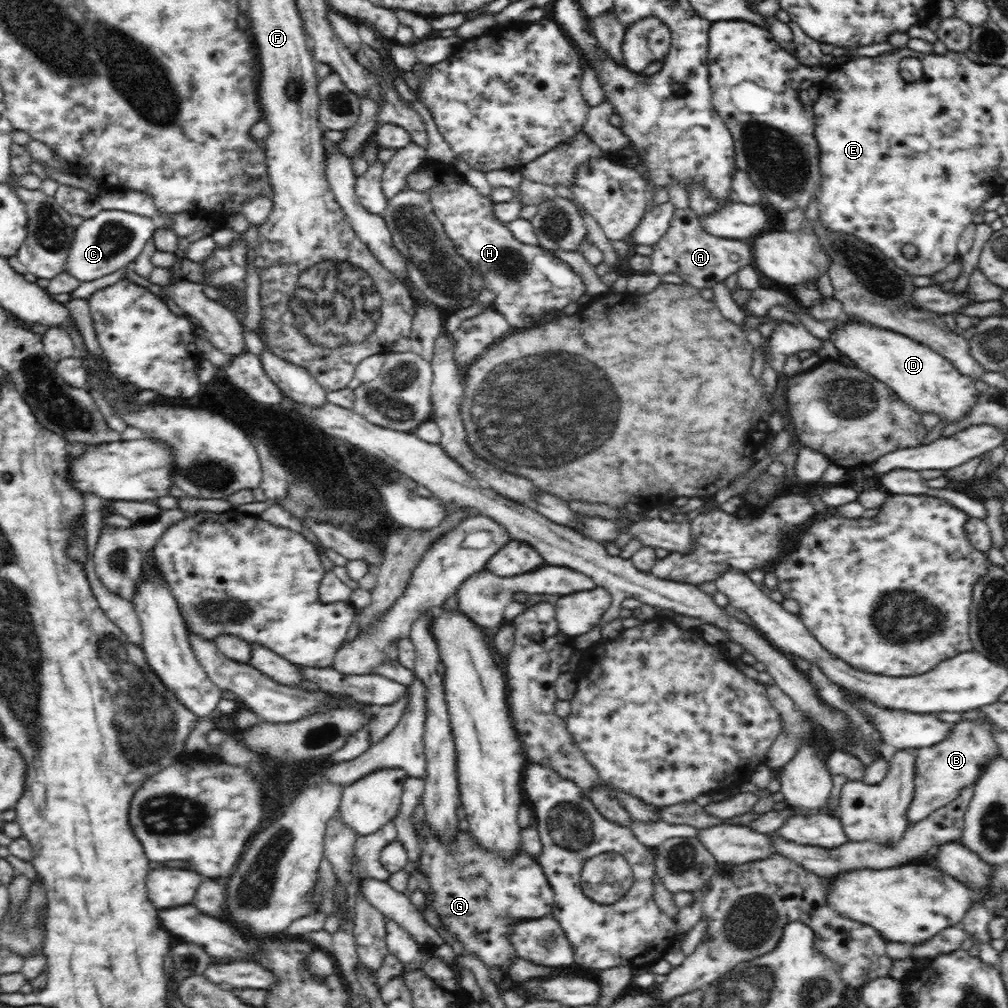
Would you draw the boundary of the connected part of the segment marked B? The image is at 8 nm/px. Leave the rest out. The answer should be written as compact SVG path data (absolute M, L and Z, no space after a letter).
M968 719L953 723L947 737L934 746L914 750L914 796L906 812L909 823L921 822L934 810L958 798L962 788L972 787L980 778L984 764L999 754L999 746L994 739L994 730L998 726L990 719L970 721Z

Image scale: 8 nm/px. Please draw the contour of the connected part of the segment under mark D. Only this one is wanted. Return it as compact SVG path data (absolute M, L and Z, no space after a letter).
M860 321L859 324L848 323L830 335L830 342L834 343L840 354L848 356L868 375L883 382L921 415L935 412L940 420L956 422L964 418L976 400L980 399L972 377L964 376L932 348L903 334Z

